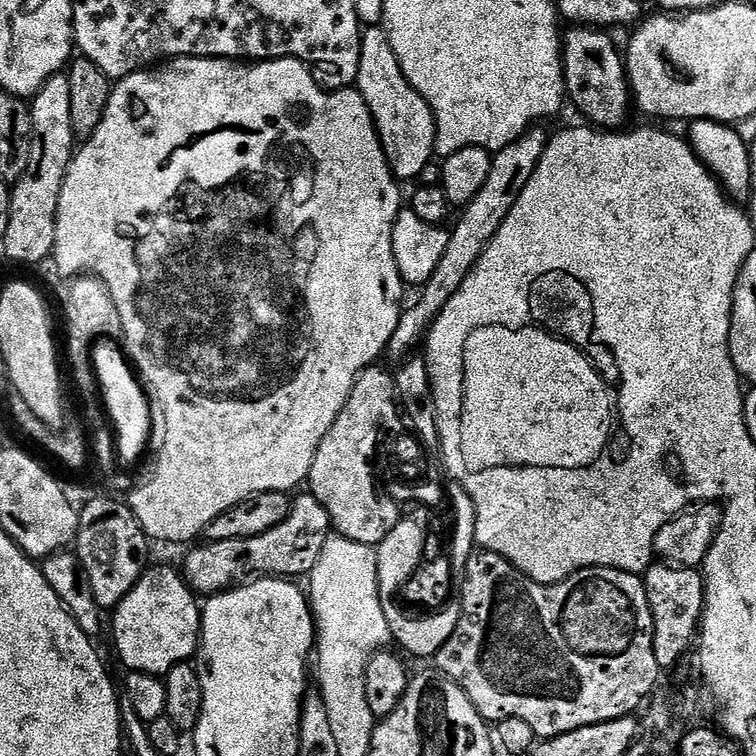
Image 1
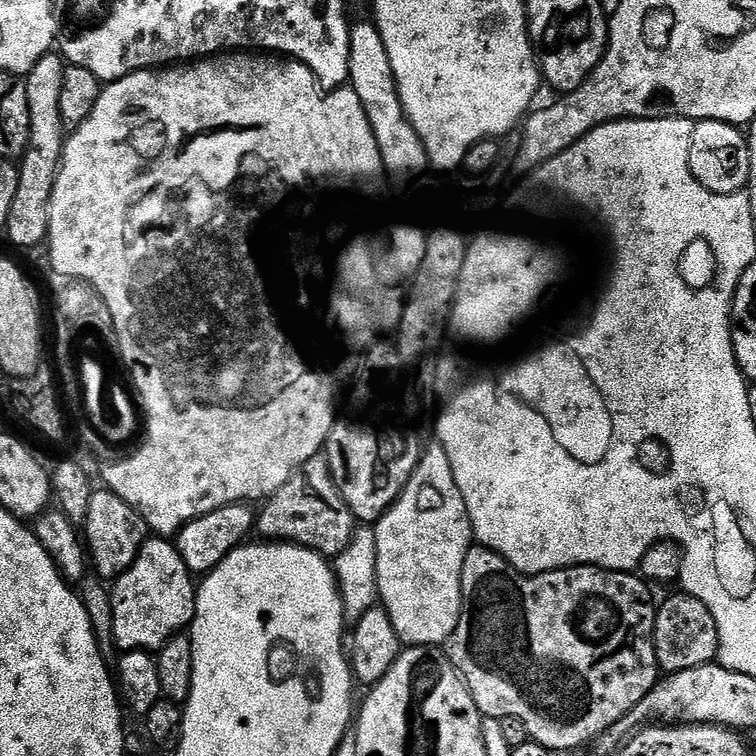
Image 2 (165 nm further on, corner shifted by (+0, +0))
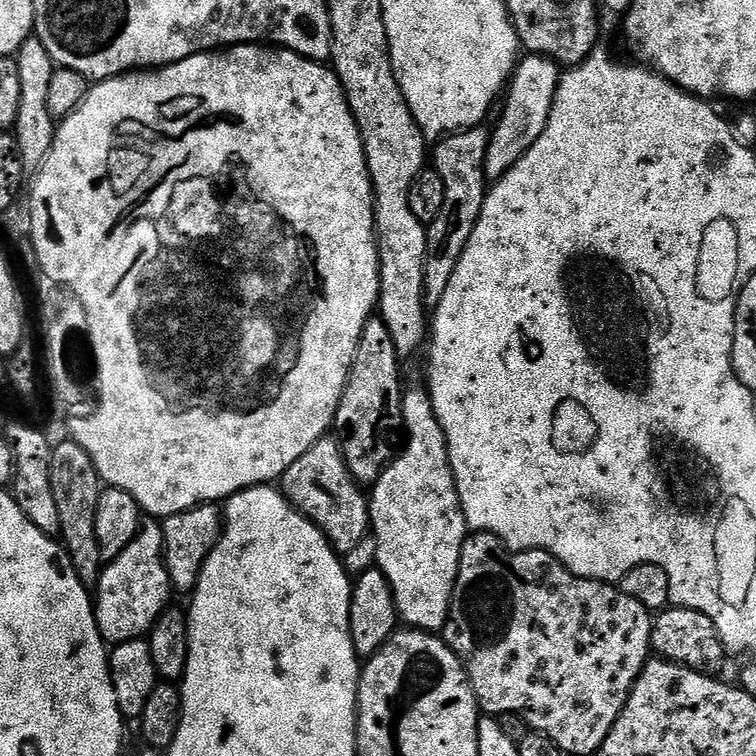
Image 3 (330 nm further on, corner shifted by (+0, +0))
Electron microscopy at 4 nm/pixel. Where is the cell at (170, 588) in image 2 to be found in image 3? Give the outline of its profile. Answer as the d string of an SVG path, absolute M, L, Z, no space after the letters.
M148 518L141 523L134 542L130 542L130 546L126 546L118 558L103 565L94 588L94 607L100 632L109 645L147 637L156 619L169 607L168 595L173 595L174 589L163 554L163 527L155 519Z

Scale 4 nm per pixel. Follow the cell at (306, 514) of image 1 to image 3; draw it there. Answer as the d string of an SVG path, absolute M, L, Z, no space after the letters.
M332 438L319 440L309 452L305 454L290 470L286 470L282 477L282 491L288 501L294 505L303 516L309 518L321 528L328 541L337 553L343 554L354 550L358 542L362 542L370 532L370 500L365 489L357 484L356 479L350 474L348 463L344 461L344 449Z

